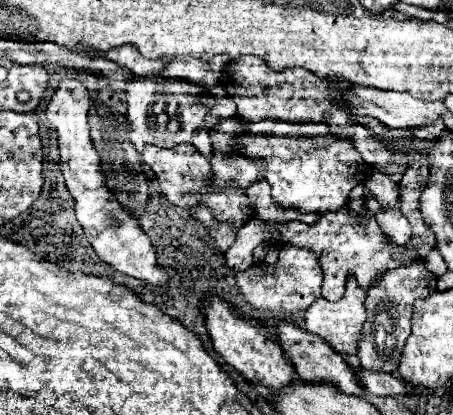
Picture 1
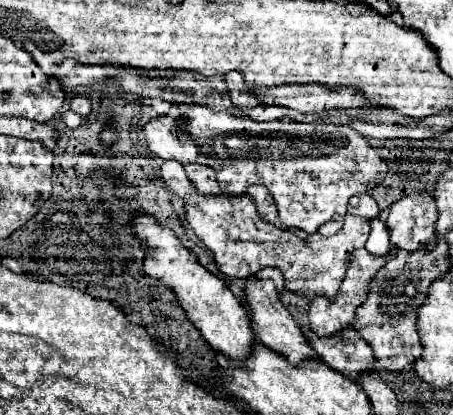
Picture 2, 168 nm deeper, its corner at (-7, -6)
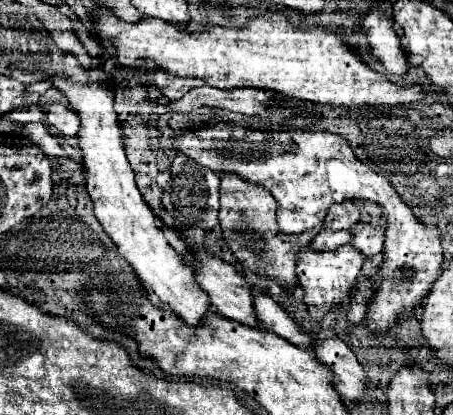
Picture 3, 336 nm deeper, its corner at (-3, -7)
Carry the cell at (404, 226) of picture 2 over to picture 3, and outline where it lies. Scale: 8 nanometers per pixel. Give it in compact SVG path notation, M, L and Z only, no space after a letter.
M357 223L351 227L355 231L355 247L363 251L365 255L377 255L381 253L383 239L385 239L385 227L373 227L369 223Z

